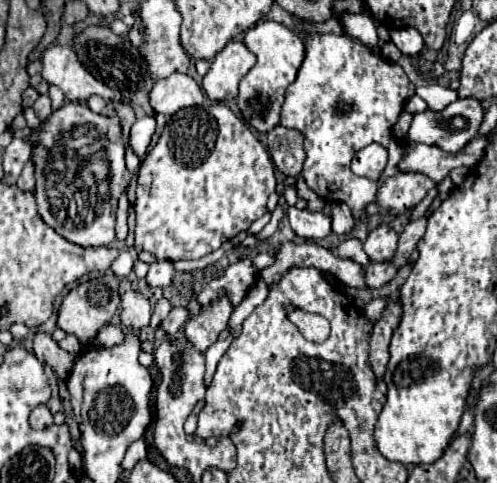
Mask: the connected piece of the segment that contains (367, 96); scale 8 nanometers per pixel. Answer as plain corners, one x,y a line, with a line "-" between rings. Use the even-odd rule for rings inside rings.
311,35
305,39
307,51
305,59
301,63
301,69
297,73
297,79
287,87
285,91
285,103
281,109
281,125
287,129
297,129
303,133
303,149
305,149
305,163
301,175
305,177
311,191
315,191
325,201
343,201
353,211
355,219
365,219
365,207
377,201
377,189
381,187
381,181
387,177
397,177
401,169
397,169
397,161
401,161
401,149
403,143
393,137
393,125
397,123
403,105
409,97
409,79
405,71
397,63
385,61
381,55
375,55
371,49
365,49
365,45
345,37
345,35
-
341,103
347,103
347,111
341,111
-
371,143
379,143
389,151
389,163
385,171
381,173
379,181
371,181
367,177
359,177
351,171
351,159
355,153

